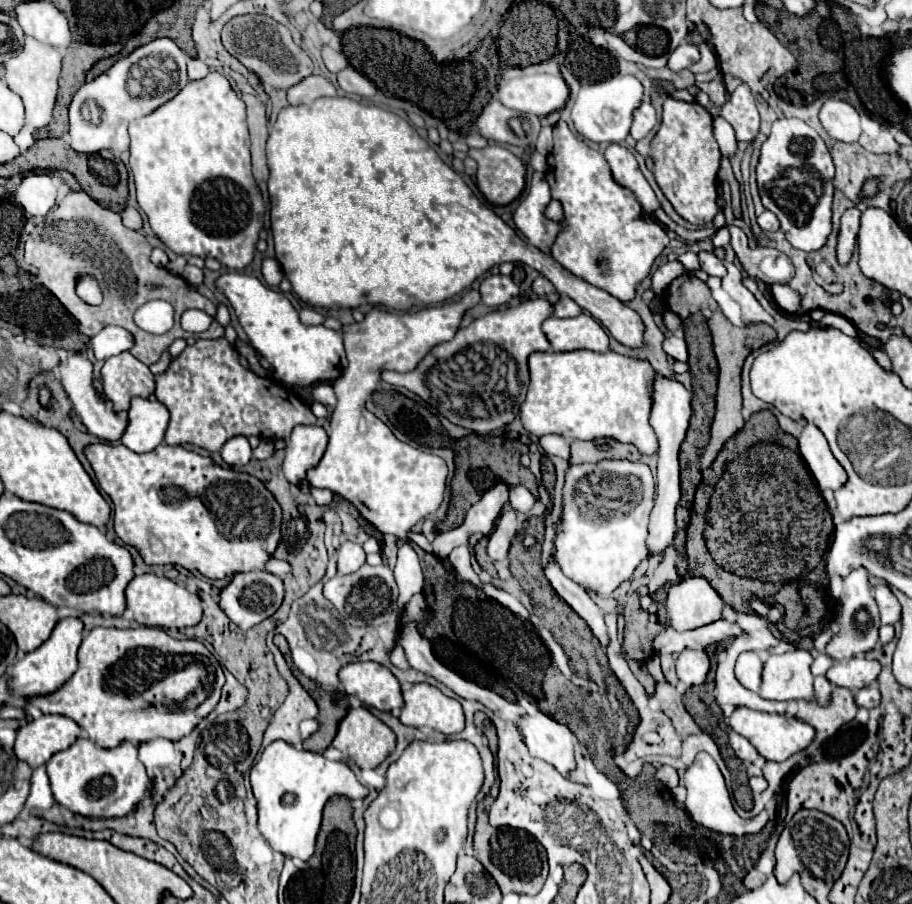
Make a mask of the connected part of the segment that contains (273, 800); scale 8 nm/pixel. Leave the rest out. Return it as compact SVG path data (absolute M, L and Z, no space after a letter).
M274 740L266 746L260 760L250 770L250 784L258 800L258 830L276 852L300 860L308 860L314 854L322 808L328 798L348 796L352 800L368 794L348 764L330 762L316 752L296 750L284 740Z

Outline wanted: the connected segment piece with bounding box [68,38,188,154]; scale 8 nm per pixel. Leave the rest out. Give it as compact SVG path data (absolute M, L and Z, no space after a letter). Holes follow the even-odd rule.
M156 38L144 46L138 46L128 56L120 58L108 72L100 74L92 82L86 82L78 88L70 102L70 132L68 142L76 152L94 154L100 150L112 150L116 154L128 150L128 122L132 118L144 116L174 98L184 84L188 56L174 44L170 38ZM130 70L130 86L128 86Z

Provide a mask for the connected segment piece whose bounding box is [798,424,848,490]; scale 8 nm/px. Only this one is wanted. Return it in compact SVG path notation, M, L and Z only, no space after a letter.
M808 424L802 430L798 444L800 444L802 458L806 460L810 472L814 474L814 478L822 490L824 488L838 490L846 484L848 476L846 476L844 468L832 456L832 450L830 450L824 434L814 424Z

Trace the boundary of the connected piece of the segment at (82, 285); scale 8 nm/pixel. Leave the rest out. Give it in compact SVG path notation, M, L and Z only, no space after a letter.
M84 276L78 280L76 284L76 292L78 296L88 302L88 304L100 304L102 302L102 294L100 294L100 288L98 288L98 282L90 276Z

